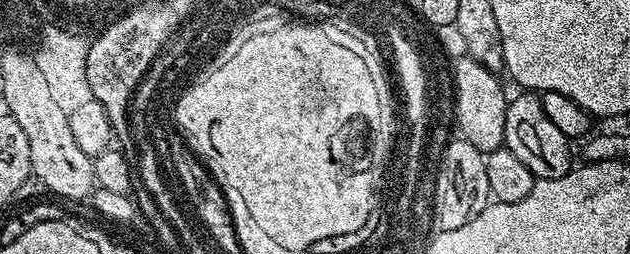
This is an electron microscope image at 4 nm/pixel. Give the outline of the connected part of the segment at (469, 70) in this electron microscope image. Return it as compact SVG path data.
M462 56L458 65L452 66L452 87L455 94L455 126L460 140L471 143L480 153L486 154L502 148L505 143L505 107L507 96L497 82L498 74L483 67L472 57Z

